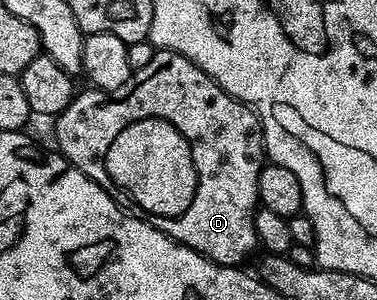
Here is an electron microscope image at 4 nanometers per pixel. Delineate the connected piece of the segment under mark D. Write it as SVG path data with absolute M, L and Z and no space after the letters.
M164 49L154 50L151 61L143 65L143 69L134 71L129 76L127 85L119 85L119 89L114 91L88 90L82 95L81 92L74 94L67 109L63 109L52 120L53 139L57 142L56 150L59 154L71 165L75 165L79 173L91 177L95 185L108 188L111 182L105 168L105 158L115 137L140 119L162 119L163 122L169 122L190 145L194 167L197 170L197 188L194 200L181 216L150 215L148 221L167 237L187 245L201 255L206 255L213 263L224 267L241 267L244 259L259 247L253 215L259 206L259 173L266 162L267 152L265 137L261 133L261 121L256 110L236 99L234 95L226 93L211 76L203 73L203 69L199 69L187 57Z

